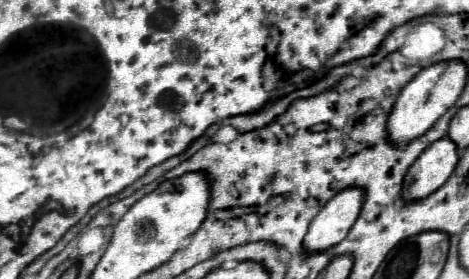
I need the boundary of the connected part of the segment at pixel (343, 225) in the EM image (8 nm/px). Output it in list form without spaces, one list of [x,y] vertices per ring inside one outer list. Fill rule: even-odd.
[[[356,187],[336,193],[310,223],[310,229],[302,241],[304,251],[326,253],[330,247],[340,243],[356,221],[362,199],[364,193],[356,191]]]

